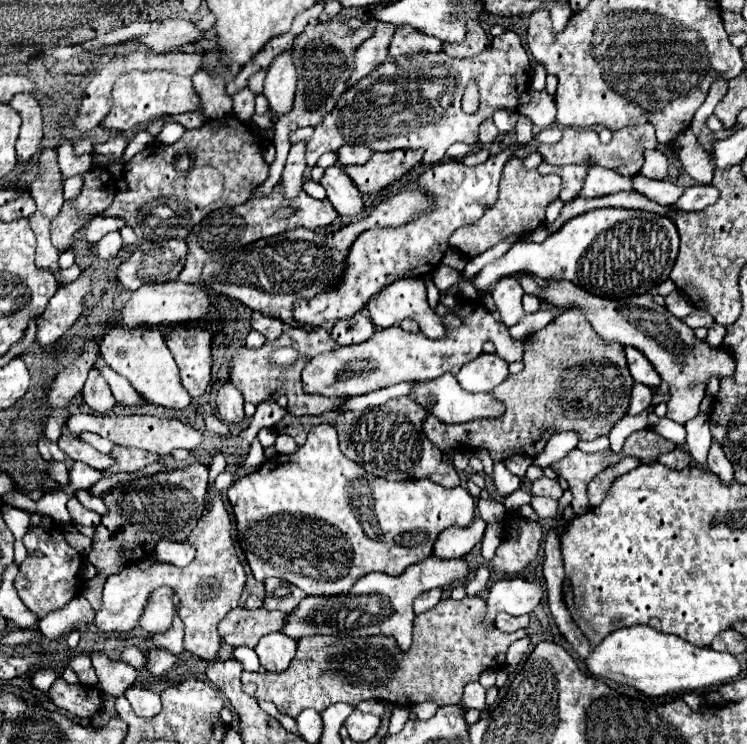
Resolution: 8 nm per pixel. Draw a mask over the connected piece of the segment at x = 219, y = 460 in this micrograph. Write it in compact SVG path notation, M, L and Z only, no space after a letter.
M216 452L214 454L214 460L212 460L212 466L210 466L210 484L216 480L216 476L220 472L224 472L224 468L226 468L226 460L224 460L222 452Z

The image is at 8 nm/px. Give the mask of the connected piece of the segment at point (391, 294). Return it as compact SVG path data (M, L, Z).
M402 278L402 280L396 280L394 284L388 284L384 286L380 292L376 292L374 296L370 296L370 300L366 302L364 310L368 312L372 324L376 328L390 328L392 324L400 324L404 318L412 318L420 324L420 330L428 336L428 338L440 338L444 336L446 328L442 326L440 322L440 316L434 314L434 310L428 306L428 300L426 300L426 284L424 280L420 278Z

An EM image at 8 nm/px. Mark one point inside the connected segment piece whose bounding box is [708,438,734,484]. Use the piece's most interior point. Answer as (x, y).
(717, 462)

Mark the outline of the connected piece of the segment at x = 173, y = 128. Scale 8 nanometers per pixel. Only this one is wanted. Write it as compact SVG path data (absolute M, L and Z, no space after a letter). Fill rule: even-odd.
M170 122L170 124L164 126L164 130L158 134L156 140L160 144L174 144L182 134L184 134L184 128L180 124L176 124L176 122Z

